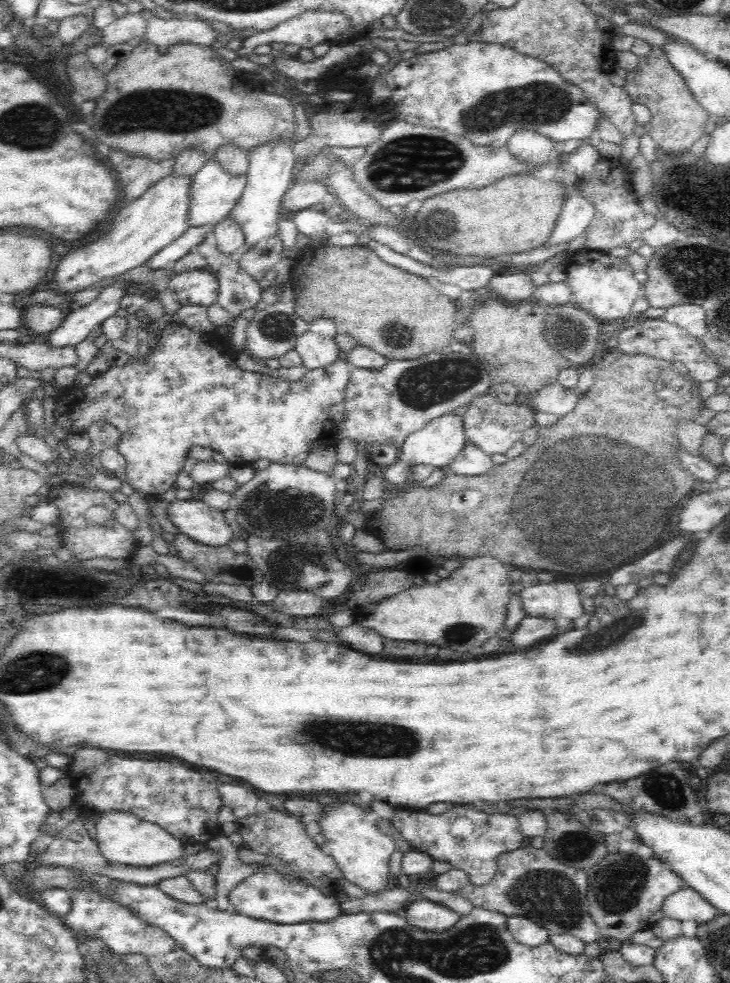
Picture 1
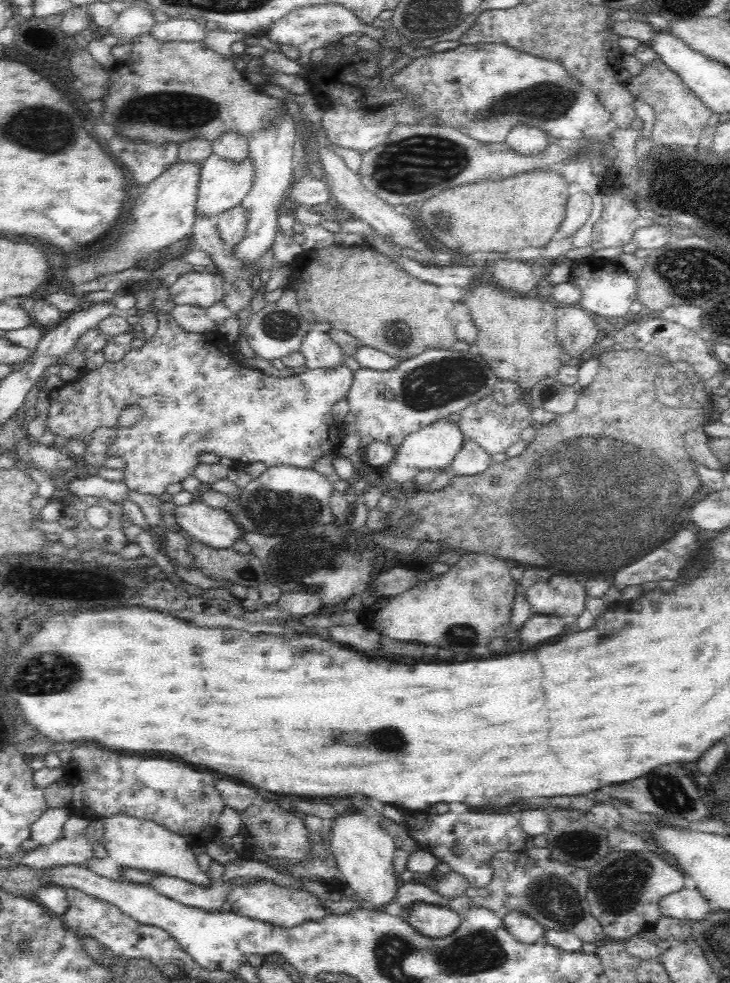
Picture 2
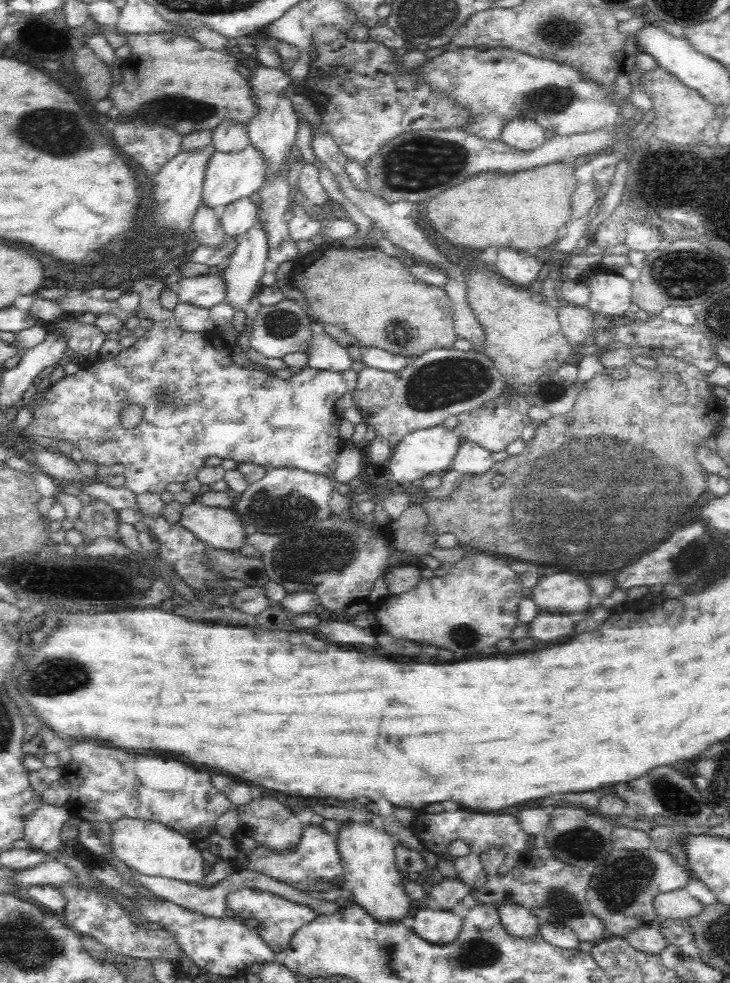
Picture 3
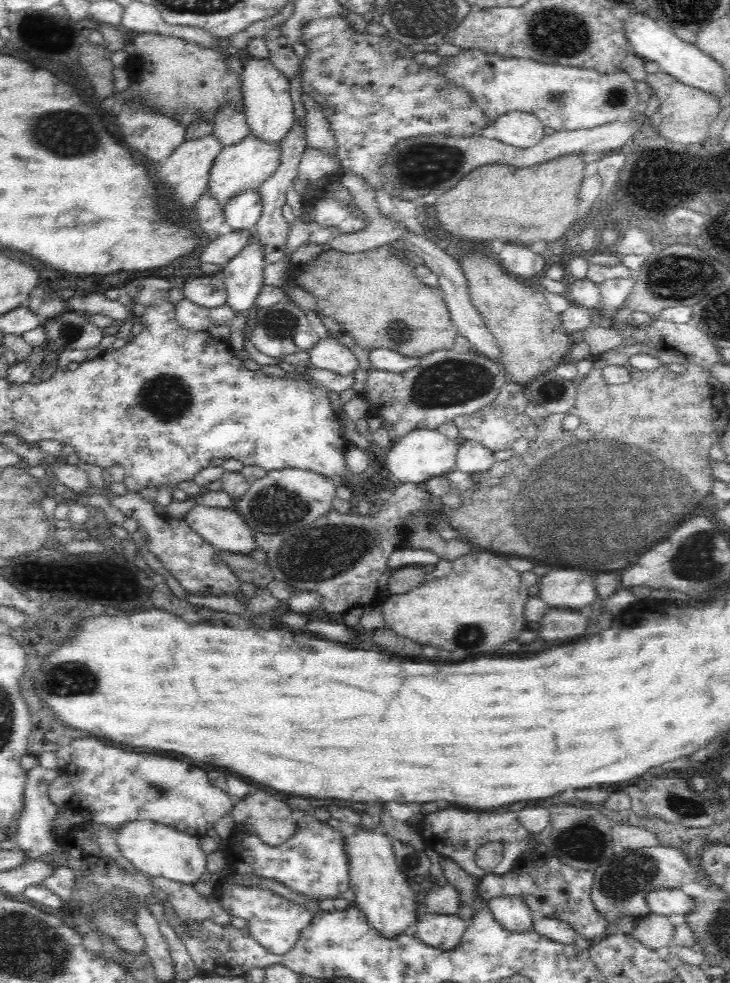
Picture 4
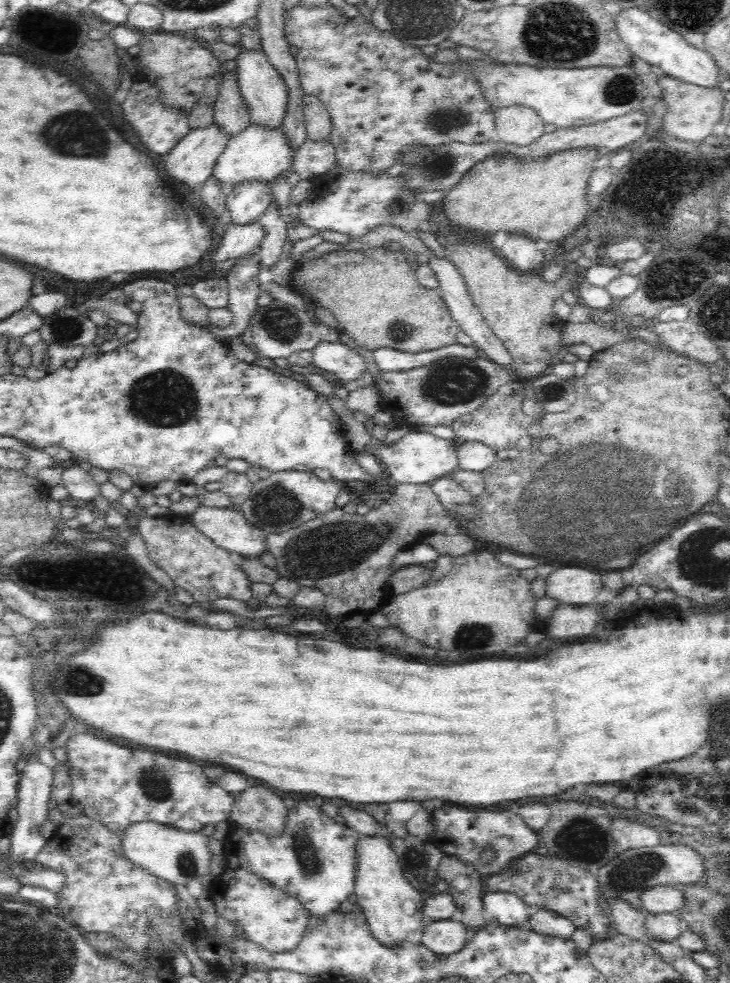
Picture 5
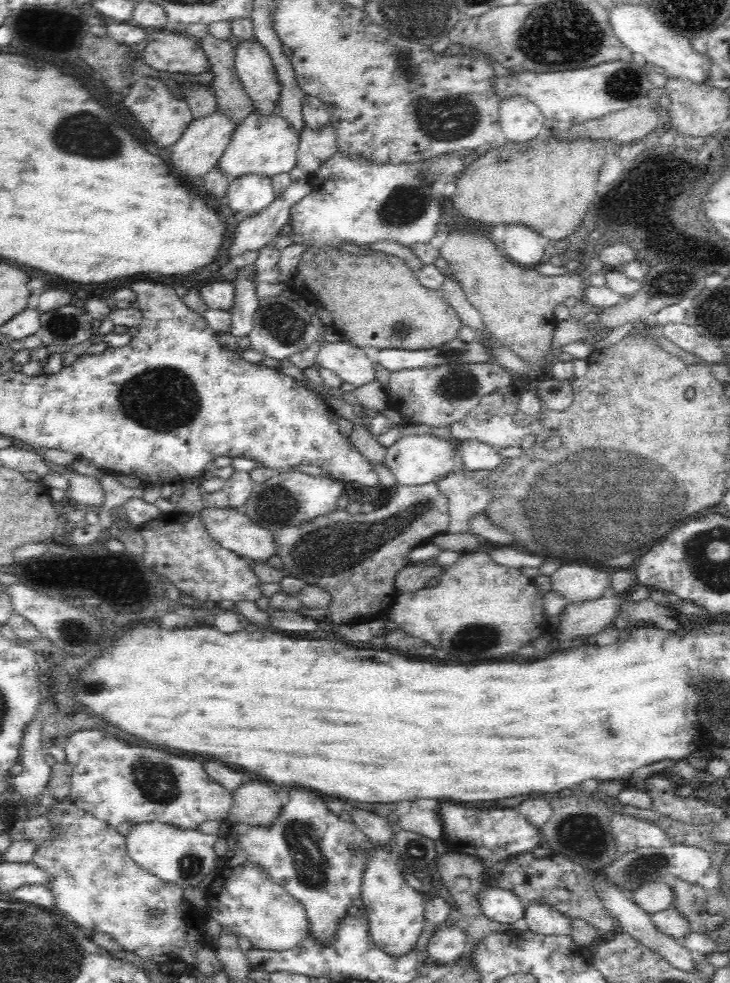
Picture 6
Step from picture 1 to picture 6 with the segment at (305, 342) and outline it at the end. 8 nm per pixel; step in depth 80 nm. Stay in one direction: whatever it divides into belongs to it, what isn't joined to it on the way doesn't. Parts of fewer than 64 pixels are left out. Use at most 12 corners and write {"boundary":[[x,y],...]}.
{"boundary":[[344,340],[317,345],[316,363],[360,388],[374,363]]}

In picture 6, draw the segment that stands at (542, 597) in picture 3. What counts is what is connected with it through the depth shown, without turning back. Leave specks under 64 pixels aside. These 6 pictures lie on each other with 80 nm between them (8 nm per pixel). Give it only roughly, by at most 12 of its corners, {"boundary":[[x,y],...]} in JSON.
{"boundary":[[562,566],[550,591],[566,604],[591,601],[609,589],[610,574]]}

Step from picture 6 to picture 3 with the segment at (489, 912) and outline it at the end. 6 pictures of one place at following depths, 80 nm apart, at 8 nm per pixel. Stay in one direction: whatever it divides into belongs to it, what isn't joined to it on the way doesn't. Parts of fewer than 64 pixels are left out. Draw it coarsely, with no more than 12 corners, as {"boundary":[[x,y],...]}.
{"boundary":[[512,902],[498,910],[501,925],[516,938],[539,934],[530,910]]}

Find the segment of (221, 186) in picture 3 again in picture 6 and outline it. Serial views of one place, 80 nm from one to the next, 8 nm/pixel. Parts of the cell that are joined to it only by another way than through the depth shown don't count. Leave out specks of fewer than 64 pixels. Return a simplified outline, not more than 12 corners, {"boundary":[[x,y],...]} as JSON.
{"boundary":[[252,111],[216,167],[228,184],[290,172],[298,135]]}

